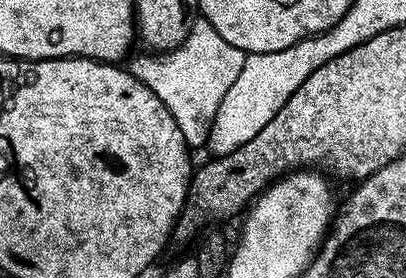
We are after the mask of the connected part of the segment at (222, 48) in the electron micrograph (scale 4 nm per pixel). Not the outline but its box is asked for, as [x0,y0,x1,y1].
[125,18,248,149]

